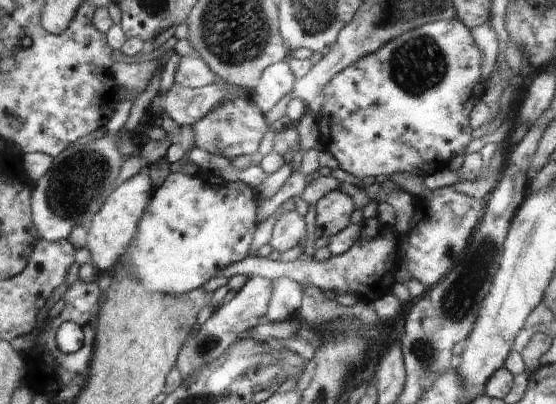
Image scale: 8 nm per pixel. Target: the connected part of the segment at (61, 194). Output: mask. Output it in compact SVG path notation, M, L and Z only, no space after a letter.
M110 134L96 139L94 144L74 143L59 153L45 175L32 184L32 217L41 237L49 242L66 240L74 227L89 227L108 195L120 185L118 177L123 161Z

